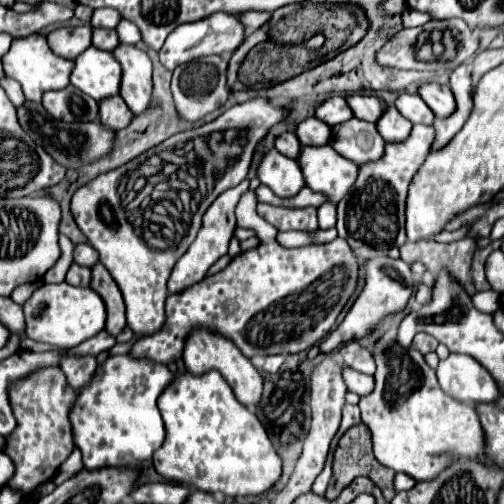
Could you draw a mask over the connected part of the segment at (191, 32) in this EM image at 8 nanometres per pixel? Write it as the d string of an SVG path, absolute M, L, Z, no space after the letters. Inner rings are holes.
M216 12L200 22L184 24L184 26L178 26L176 30L172 30L172 34L166 38L166 42L160 50L160 62L164 68L174 70L176 66L190 62L190 60L196 60L200 56L234 54L242 42L244 42L244 24L234 14Z

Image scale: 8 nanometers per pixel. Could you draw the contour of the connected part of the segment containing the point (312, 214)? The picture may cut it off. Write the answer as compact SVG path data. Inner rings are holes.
M258 204L258 214L270 222L276 230L318 230L316 208L284 208L284 206L268 206Z

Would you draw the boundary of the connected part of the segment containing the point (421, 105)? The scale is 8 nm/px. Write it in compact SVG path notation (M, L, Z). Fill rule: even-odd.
M404 92L404 94L400 94L398 98L396 98L396 108L398 108L398 112L404 116L404 118L408 118L412 124L432 124L432 120L434 120L434 114L432 114L432 110L428 110L428 106L426 106L426 102L418 96L418 94L408 94L408 92Z

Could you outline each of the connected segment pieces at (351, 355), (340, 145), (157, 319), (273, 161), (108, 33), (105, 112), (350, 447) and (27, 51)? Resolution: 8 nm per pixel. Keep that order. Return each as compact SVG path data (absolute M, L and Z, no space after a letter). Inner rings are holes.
M348 342L344 344L340 350L338 350L338 356L344 364L348 364L350 368L362 372L362 374L374 374L376 366L374 366L374 360L372 360L372 354L360 346L358 342Z
M356 118L332 126L330 146L356 164L380 158L384 152L384 140L376 134L376 126Z
M266 98L236 104L216 120L170 136L142 156L96 176L74 192L70 202L72 216L120 286L126 302L126 320L134 334L146 336L160 330L166 318L166 282L176 260L194 242L204 212L216 196L246 178L256 144L272 124L286 116L286 108L272 106ZM216 170L220 170L220 176L214 176Z
M270 150L262 156L256 176L282 198L288 198L296 194L296 190L304 188L304 178L300 174L300 166L296 166L296 160L284 158L278 150Z
M92 28L92 46L100 48L100 50L112 52L118 44L120 44L120 42L118 42L116 30L108 30L108 28Z
M110 96L100 100L100 124L108 126L110 130L122 130L130 124L134 114L128 110L126 102L120 96Z
M360 422L352 428L348 428L344 432L344 436L340 438L336 450L334 450L334 460L332 460L332 478L330 478L330 484L328 484L328 490L326 490L326 498L328 500L334 500L340 490L344 490L344 486L348 486L348 482L352 482L352 478L356 476L368 476L384 494L384 498L390 502L394 498L394 486L392 486L392 480L394 480L394 470L388 470L386 466L380 466L376 462L376 458L372 458L372 440L370 440L370 434L366 430L366 426Z
M30 34L26 38L12 40L10 50L2 56L4 74L18 80L22 86L22 92L26 100L38 100L42 98L44 90L60 90L68 86L68 74L72 72L72 60L64 60L50 52L46 36L44 34Z

